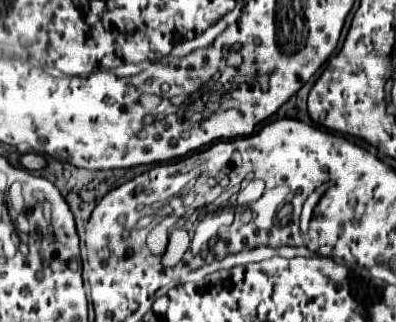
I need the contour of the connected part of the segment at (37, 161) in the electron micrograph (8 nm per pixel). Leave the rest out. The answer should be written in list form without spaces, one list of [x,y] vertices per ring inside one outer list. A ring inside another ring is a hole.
[[[30,152],[30,154],[24,154],[24,156],[22,156],[20,164],[22,164],[26,170],[42,170],[42,168],[46,166],[46,158],[44,158],[42,154]]]

